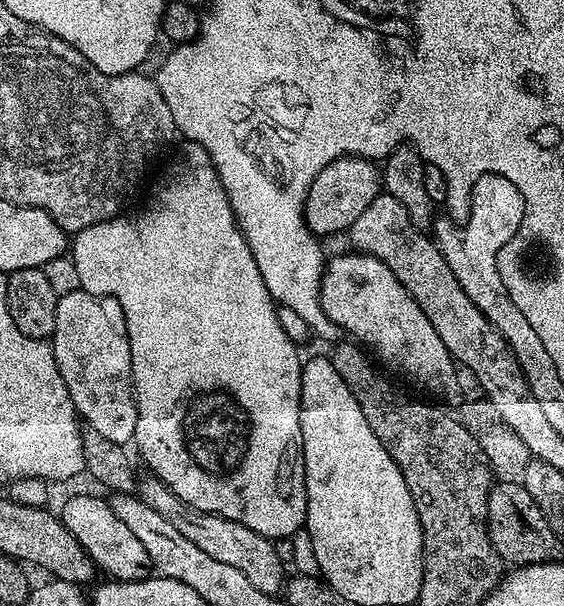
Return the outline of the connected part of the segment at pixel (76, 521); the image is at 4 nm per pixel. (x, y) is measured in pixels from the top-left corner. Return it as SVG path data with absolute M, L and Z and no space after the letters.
M77 493L62 503L59 516L67 531L71 531L83 551L87 551L94 566L100 572L102 569L106 573L106 578L114 581L135 581L143 580L154 572L151 555L147 555L147 547L143 547L139 538L115 516L115 511L104 496L101 498L93 493Z

